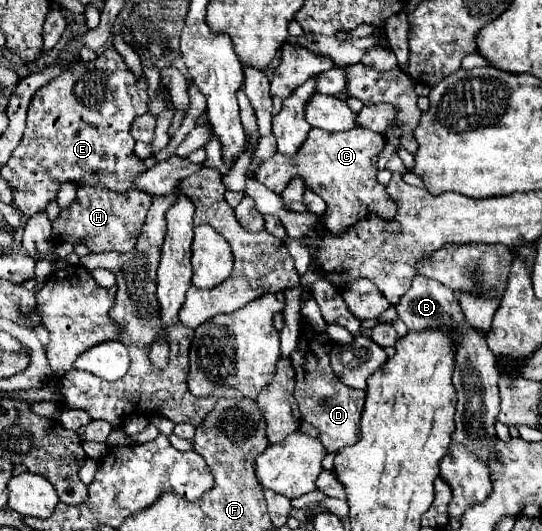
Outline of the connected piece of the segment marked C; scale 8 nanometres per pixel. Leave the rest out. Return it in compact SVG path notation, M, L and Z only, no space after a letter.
M312 128L298 150L296 156L274 154L264 160L256 172L256 180L262 182L268 190L280 194L294 176L302 176L306 186L312 188L326 202L328 210L324 222L332 234L340 234L368 212L376 212L383 218L396 214L396 204L392 201L386 188L376 182L376 156L378 156L378 134L366 128L352 128L346 132L326 132Z

